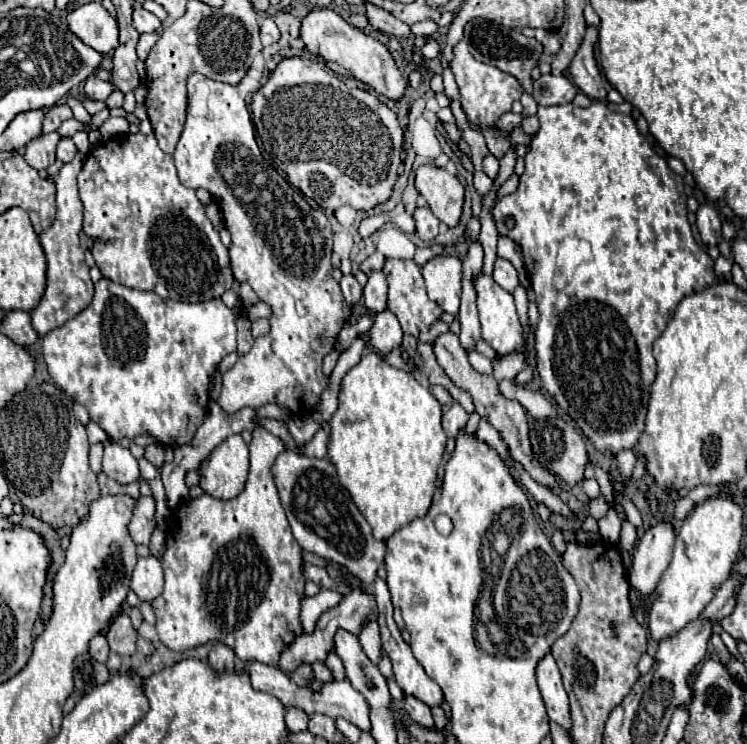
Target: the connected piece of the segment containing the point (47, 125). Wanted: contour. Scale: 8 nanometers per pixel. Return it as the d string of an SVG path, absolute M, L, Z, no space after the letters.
M54 105L48 109L46 113L46 121L44 121L44 133L52 133L52 131L58 131L60 123L64 119L70 119L72 117L72 109L68 105Z

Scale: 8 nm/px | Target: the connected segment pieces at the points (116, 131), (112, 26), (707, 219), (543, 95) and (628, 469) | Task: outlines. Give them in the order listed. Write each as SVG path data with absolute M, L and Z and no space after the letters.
M110 117L108 121L104 121L104 125L100 127L100 133L104 139L112 139L112 137L124 137L128 133L128 121L124 117Z
M96 1L86 3L66 17L68 29L92 49L110 55L118 45L118 23L116 19Z
M700 205L700 209L696 211L696 227L700 231L702 243L706 245L718 245L722 239L722 219L718 209L714 209L714 205Z
M540 75L534 81L534 99L538 105L560 105L568 103L576 95L574 83L566 75Z
M632 449L620 451L620 453L616 455L616 461L618 461L618 469L620 469L620 479L626 481L626 477L630 477L630 473L632 473L632 469L634 469L634 463L636 463L634 451L632 451Z

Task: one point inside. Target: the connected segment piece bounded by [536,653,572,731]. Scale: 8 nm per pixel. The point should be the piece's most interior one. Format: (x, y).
(549, 680)

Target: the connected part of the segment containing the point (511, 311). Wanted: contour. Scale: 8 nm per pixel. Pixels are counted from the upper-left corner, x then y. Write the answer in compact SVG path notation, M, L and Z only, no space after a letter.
M480 273L476 275L474 279L474 289L476 289L476 305L478 305L478 313L480 313L480 323L482 323L482 339L492 345L492 349L498 353L498 355L506 355L506 353L512 353L512 351L522 351L522 325L520 325L520 319L516 315L516 307L514 307L514 297L500 289L500 285Z

